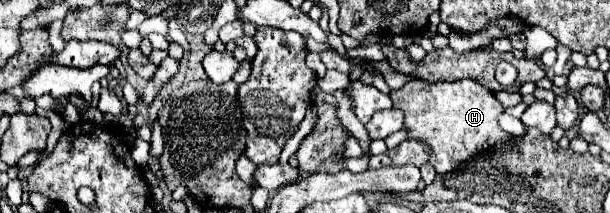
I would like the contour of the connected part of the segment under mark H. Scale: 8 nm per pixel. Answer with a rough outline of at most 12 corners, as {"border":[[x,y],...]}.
{"border":[[474,80],[392,90],[436,174],[514,140]]}

